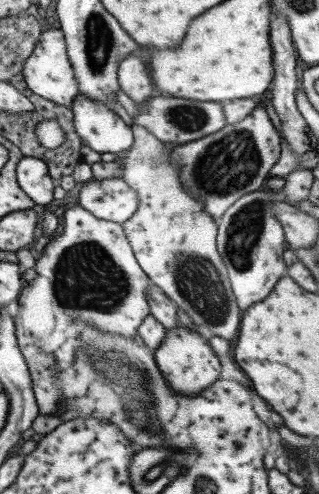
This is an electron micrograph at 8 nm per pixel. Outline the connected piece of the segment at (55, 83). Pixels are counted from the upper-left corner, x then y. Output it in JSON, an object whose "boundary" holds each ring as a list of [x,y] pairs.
{"boundary":[[[49,28],[43,32],[36,50],[25,63],[23,74],[28,81],[28,87],[35,95],[42,96],[58,105],[71,107],[80,94],[80,86],[68,55],[66,36],[60,28]]]}

